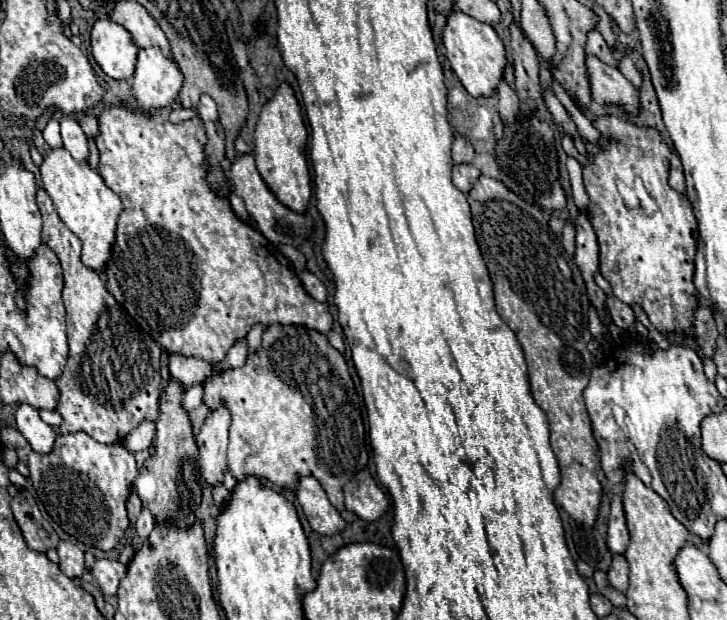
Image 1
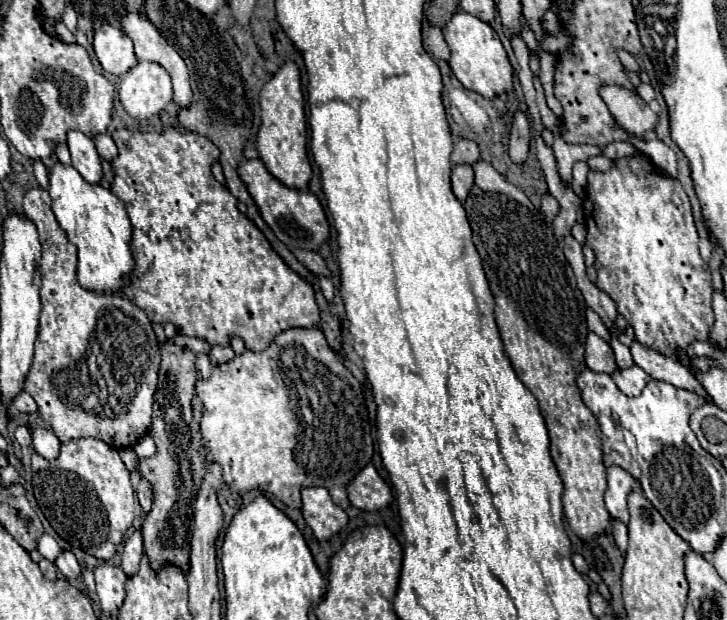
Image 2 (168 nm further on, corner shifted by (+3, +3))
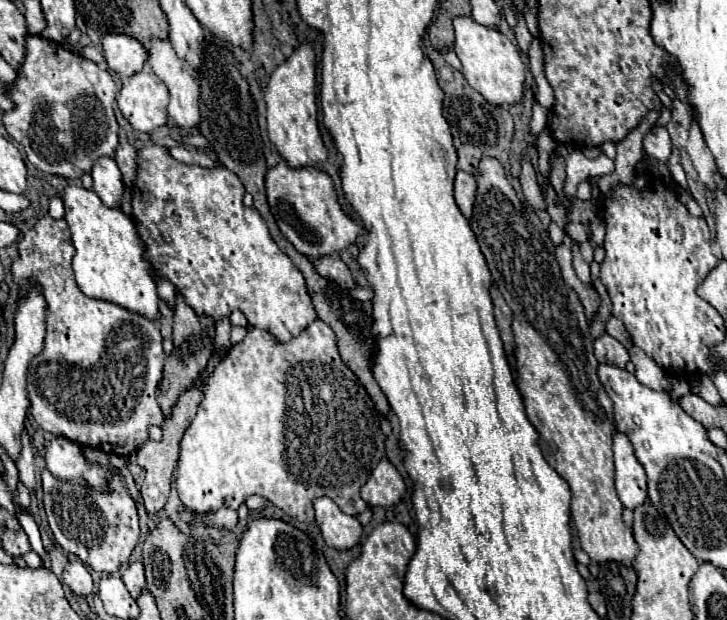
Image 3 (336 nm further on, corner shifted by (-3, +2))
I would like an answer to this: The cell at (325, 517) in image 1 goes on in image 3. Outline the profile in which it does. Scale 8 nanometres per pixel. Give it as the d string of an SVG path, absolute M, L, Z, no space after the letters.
M330 497L316 499L314 509L316 509L316 523L328 547L348 551L358 545L362 525L356 517L344 515Z

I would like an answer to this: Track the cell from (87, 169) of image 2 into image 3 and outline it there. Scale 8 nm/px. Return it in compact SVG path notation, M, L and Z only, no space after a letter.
M100 157L92 167L92 179L94 179L94 191L102 199L102 203L112 209L120 207L124 183L116 161L110 157Z

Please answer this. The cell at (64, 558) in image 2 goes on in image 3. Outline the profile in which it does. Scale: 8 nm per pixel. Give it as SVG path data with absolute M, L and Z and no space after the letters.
M78 559L68 561L68 565L64 567L62 573L62 581L72 589L74 595L78 597L88 597L92 595L92 577L90 571L86 569L86 565Z

